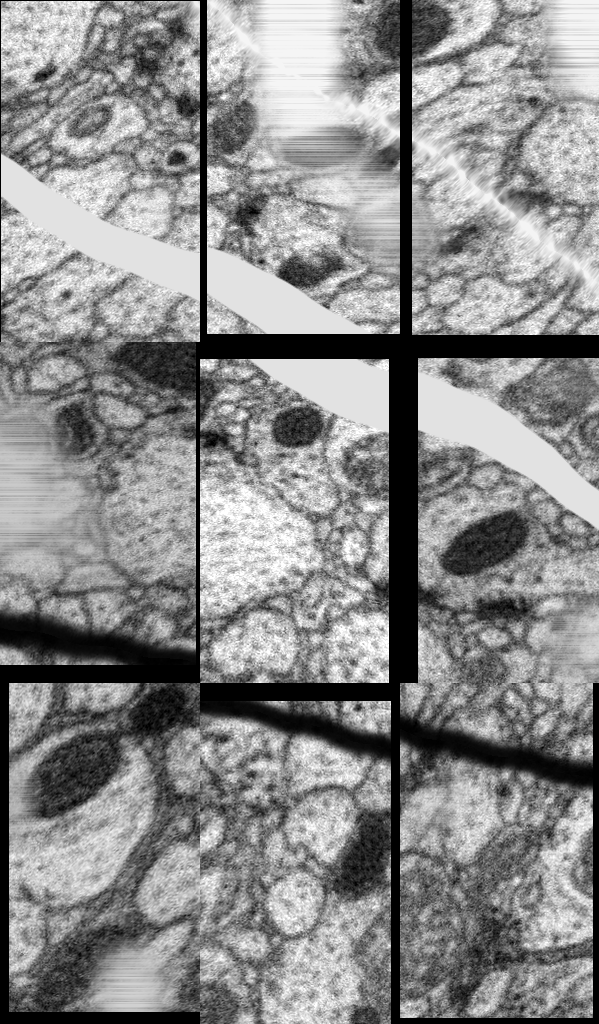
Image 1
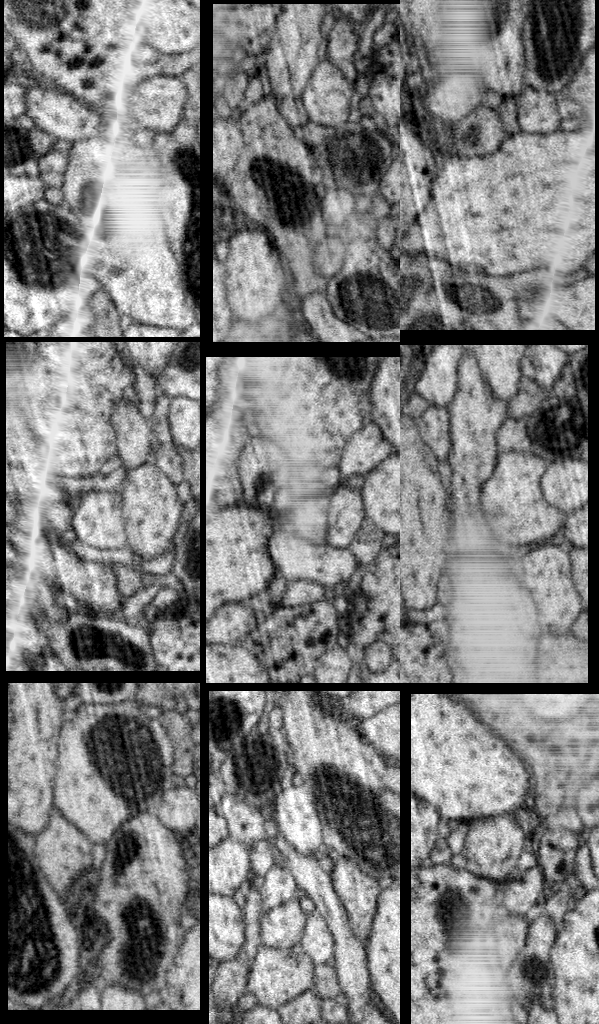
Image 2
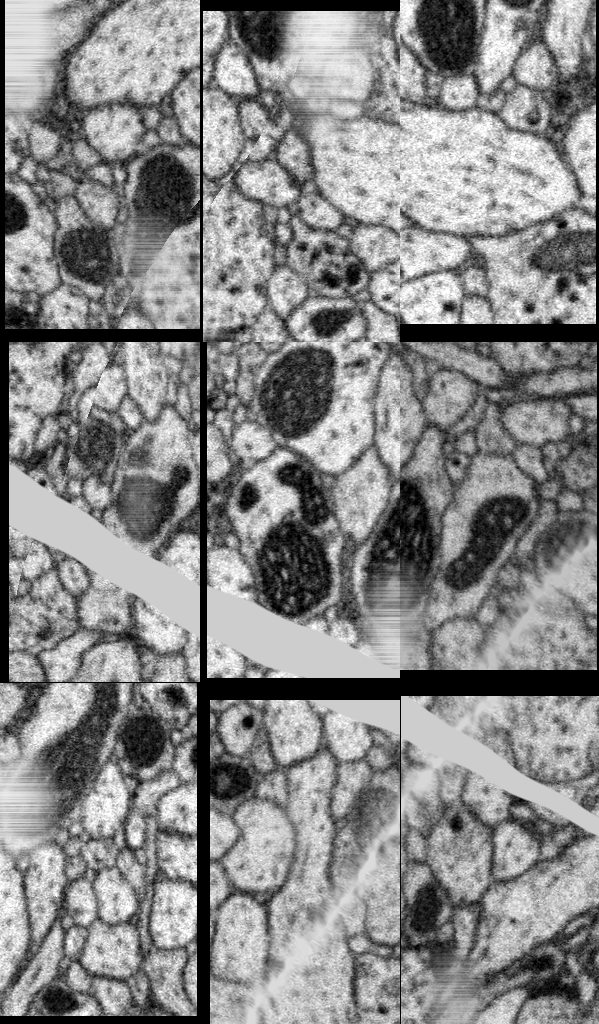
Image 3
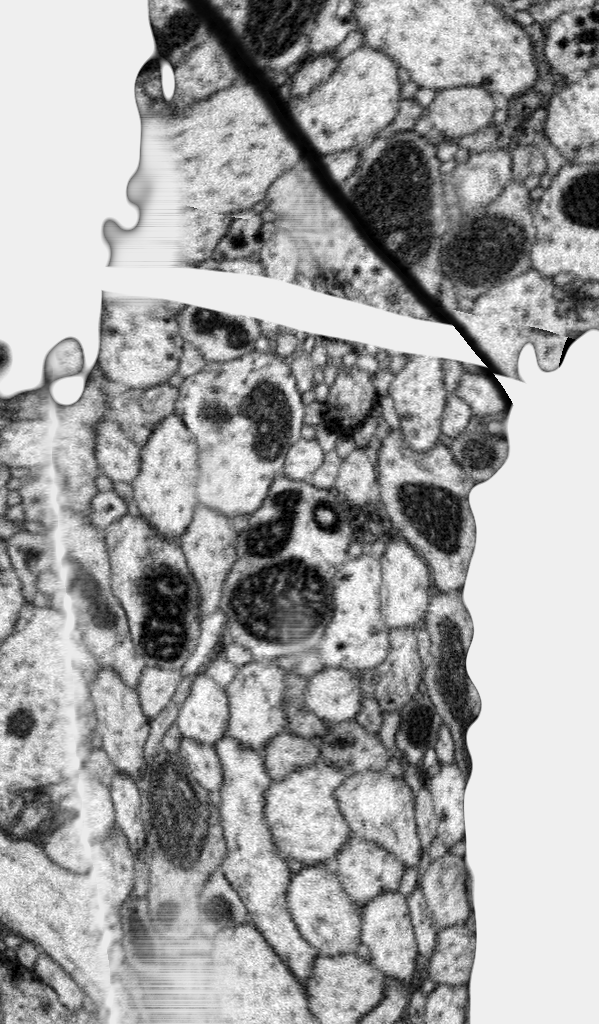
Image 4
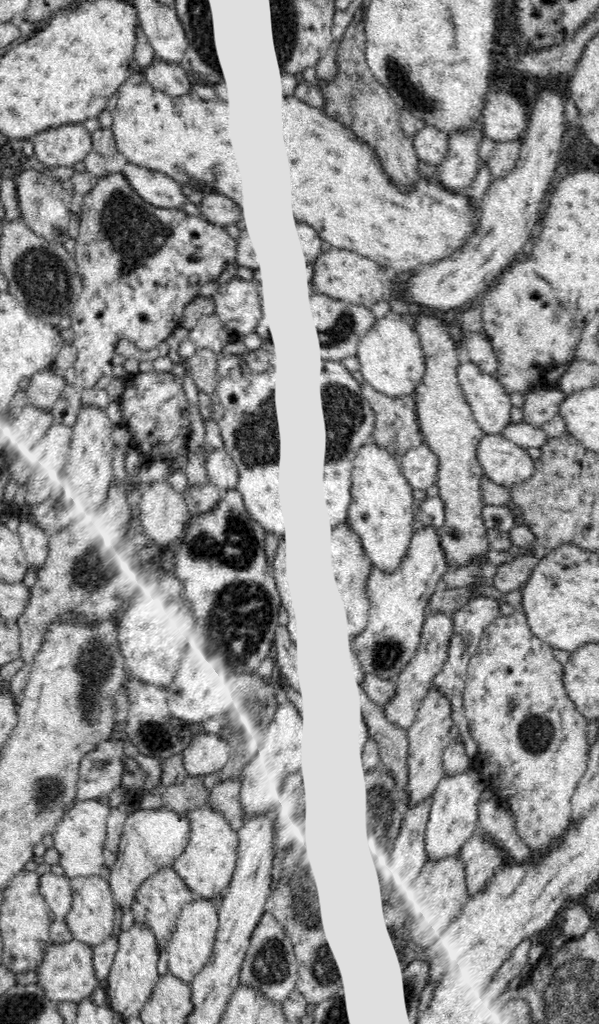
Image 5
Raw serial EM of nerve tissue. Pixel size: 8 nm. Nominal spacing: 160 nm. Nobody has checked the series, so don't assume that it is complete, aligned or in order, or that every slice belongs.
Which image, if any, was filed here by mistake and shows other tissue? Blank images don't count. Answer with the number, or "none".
1

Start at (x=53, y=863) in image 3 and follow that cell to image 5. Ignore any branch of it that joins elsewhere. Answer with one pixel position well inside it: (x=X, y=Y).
(x=25, y=920)

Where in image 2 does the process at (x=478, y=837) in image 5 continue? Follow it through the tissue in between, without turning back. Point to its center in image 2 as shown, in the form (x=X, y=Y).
(x=98, y=521)

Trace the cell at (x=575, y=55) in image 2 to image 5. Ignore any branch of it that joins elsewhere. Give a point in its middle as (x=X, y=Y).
(x=426, y=36)

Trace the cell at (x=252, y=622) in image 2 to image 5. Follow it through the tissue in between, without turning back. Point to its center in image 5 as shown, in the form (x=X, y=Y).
(x=344, y=276)

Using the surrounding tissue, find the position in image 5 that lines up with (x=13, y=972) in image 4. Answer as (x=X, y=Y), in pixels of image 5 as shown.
(x=552, y=974)

